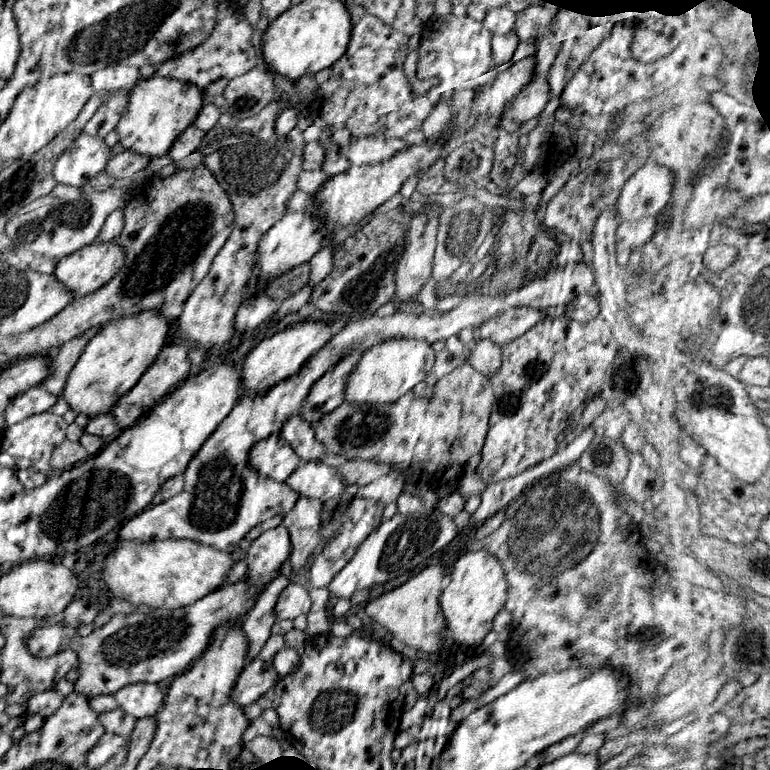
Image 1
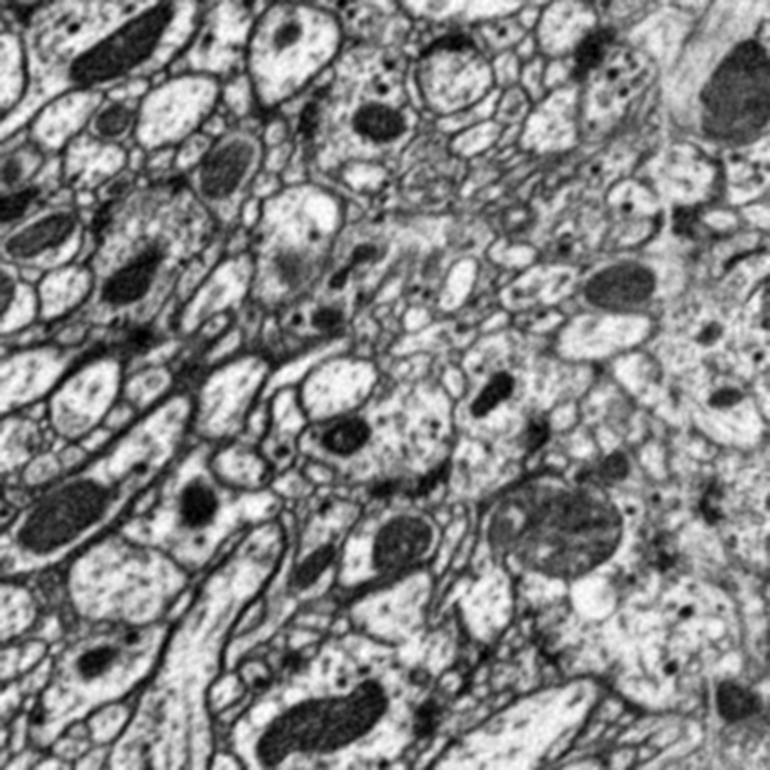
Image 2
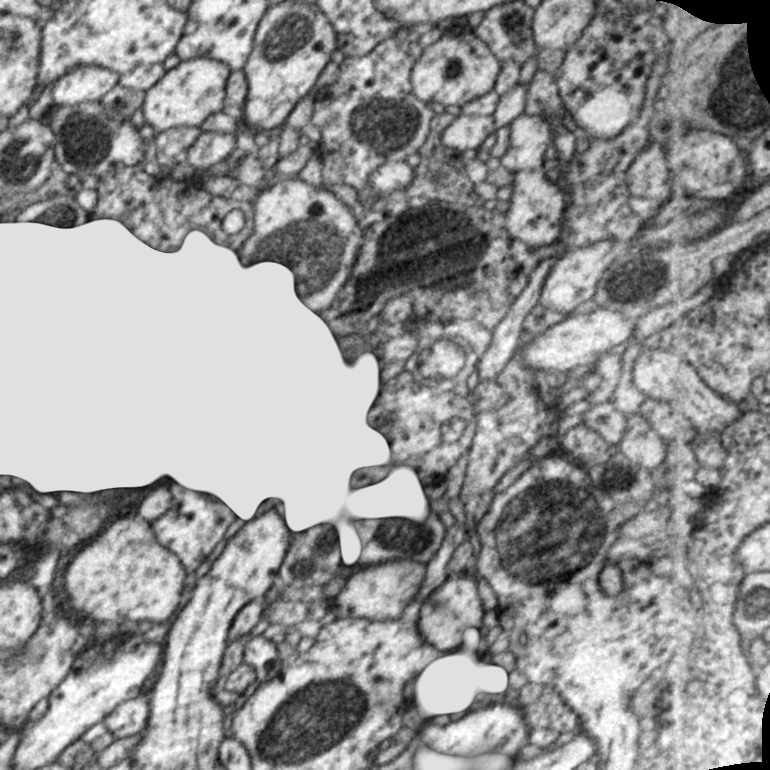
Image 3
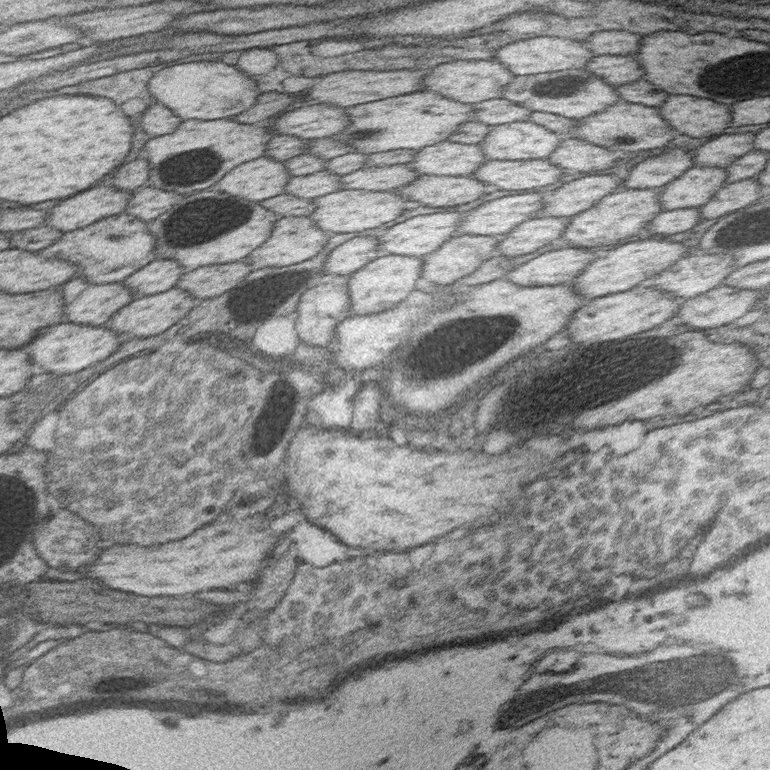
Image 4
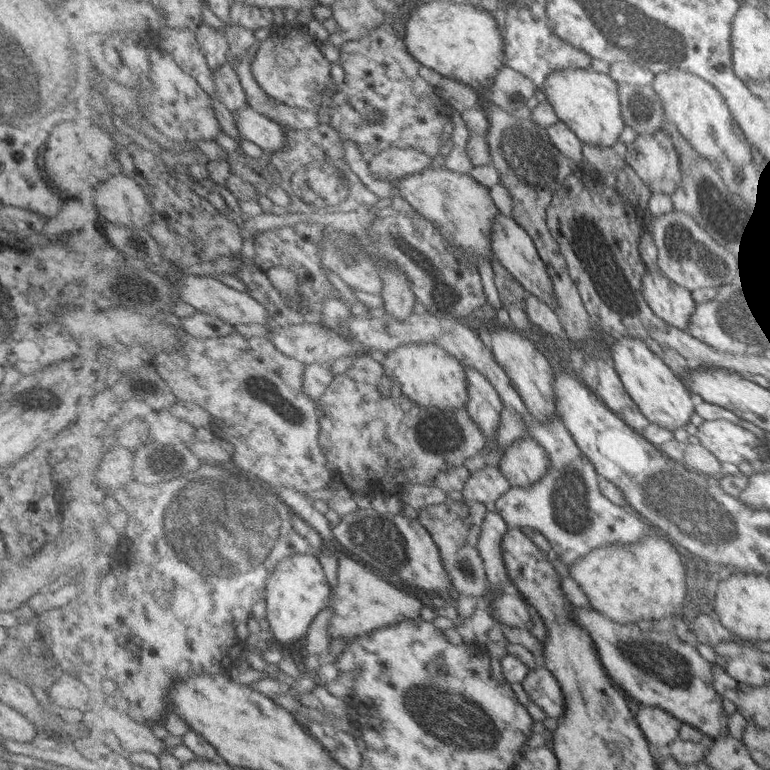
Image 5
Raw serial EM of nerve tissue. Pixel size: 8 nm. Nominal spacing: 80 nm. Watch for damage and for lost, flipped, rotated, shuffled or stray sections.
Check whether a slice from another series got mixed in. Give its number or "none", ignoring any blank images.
4

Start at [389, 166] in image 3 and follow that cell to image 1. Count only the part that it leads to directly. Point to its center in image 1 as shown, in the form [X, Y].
[368, 151]

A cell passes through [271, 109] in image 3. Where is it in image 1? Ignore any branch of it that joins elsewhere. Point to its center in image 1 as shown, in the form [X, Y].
[311, 37]

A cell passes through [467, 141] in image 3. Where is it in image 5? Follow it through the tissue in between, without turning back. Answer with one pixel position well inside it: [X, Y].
[268, 134]

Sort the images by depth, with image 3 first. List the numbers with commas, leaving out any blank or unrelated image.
3, 2, 5, 1

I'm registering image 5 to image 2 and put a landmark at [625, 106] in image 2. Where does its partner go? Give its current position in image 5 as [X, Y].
[122, 89]

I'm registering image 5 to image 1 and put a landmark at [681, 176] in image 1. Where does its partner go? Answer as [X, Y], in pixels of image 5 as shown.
[88, 191]

